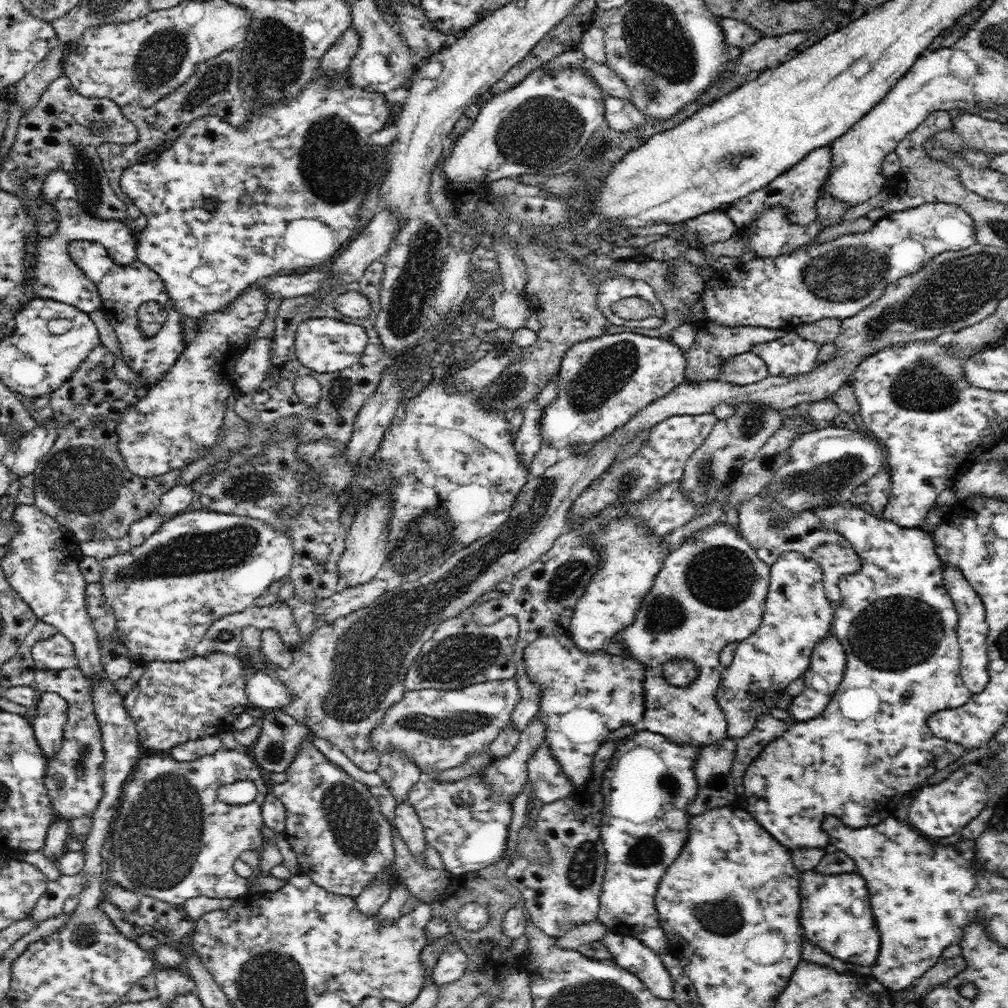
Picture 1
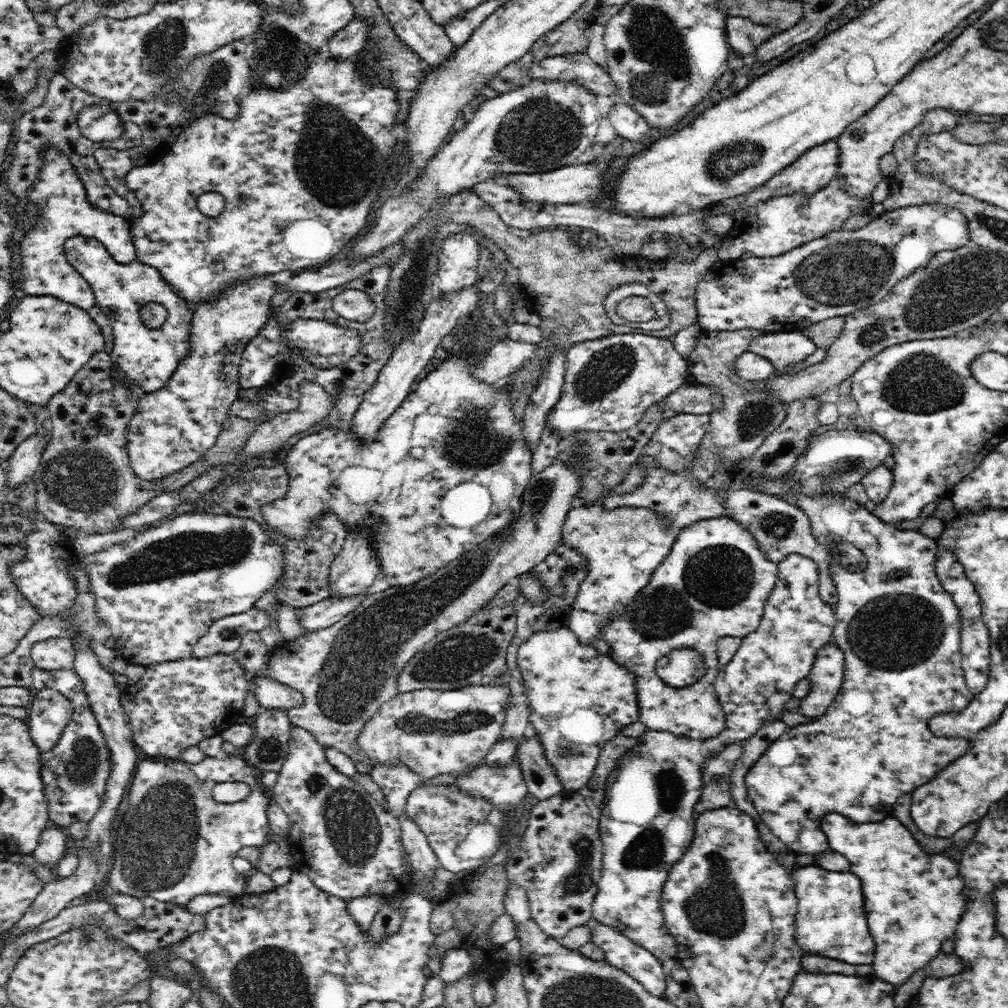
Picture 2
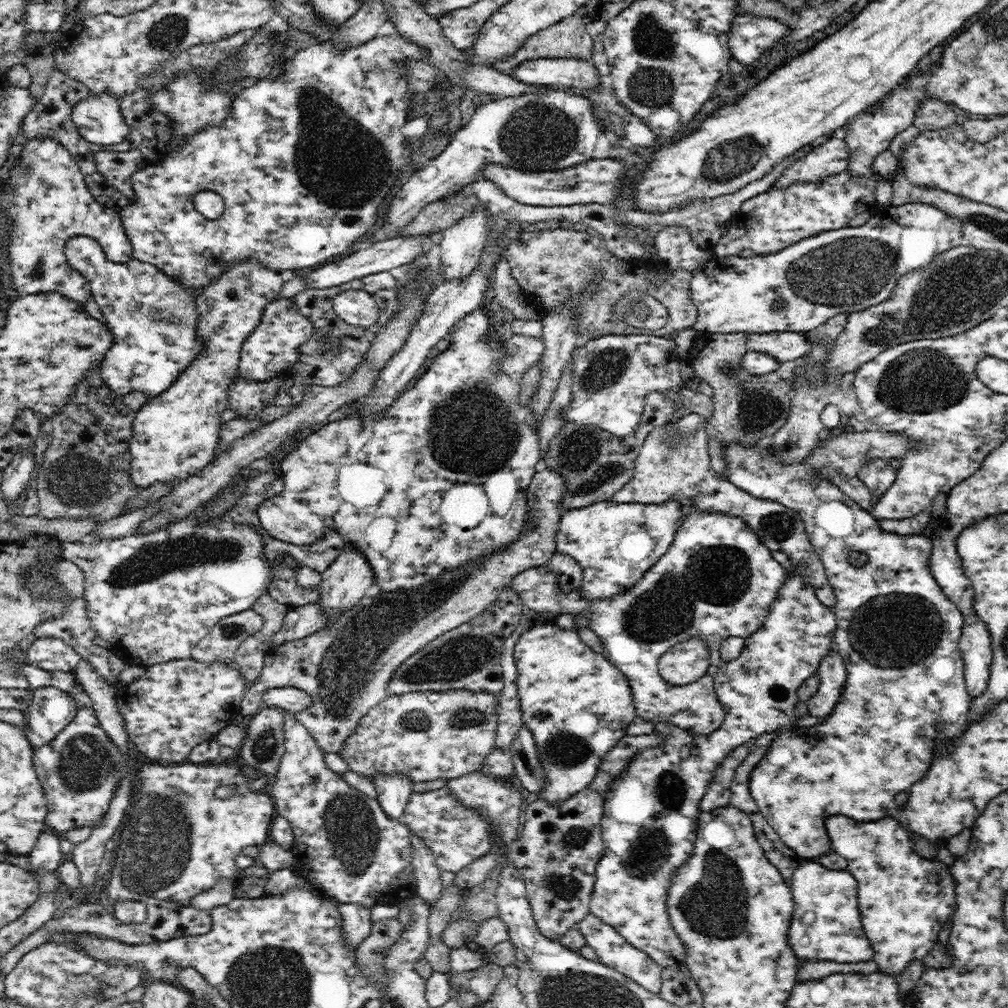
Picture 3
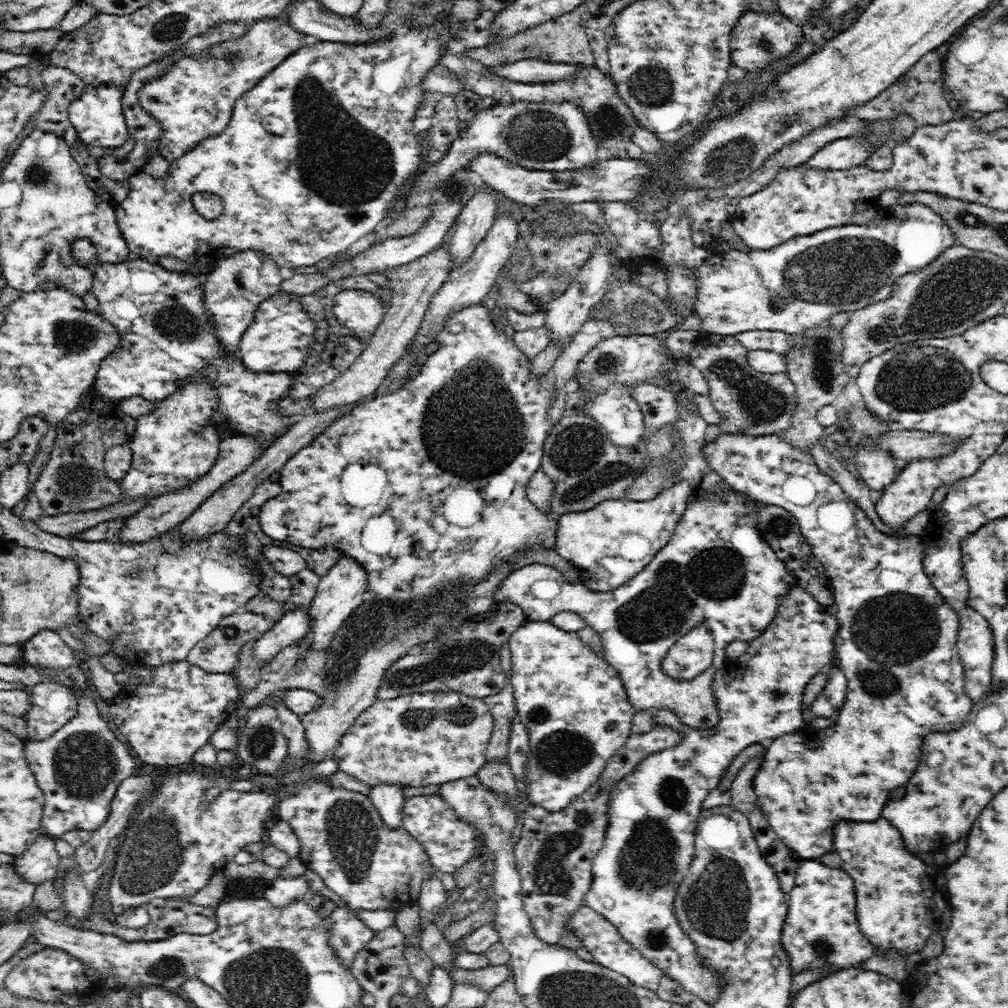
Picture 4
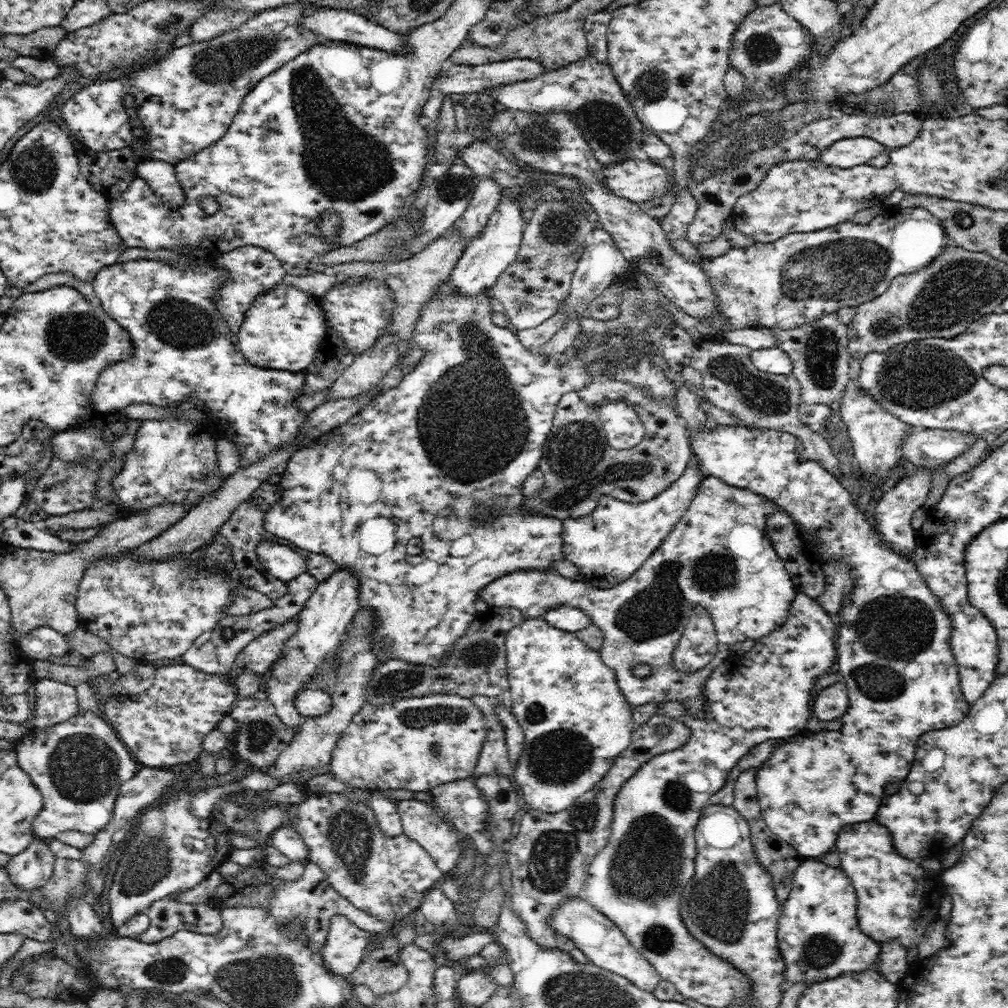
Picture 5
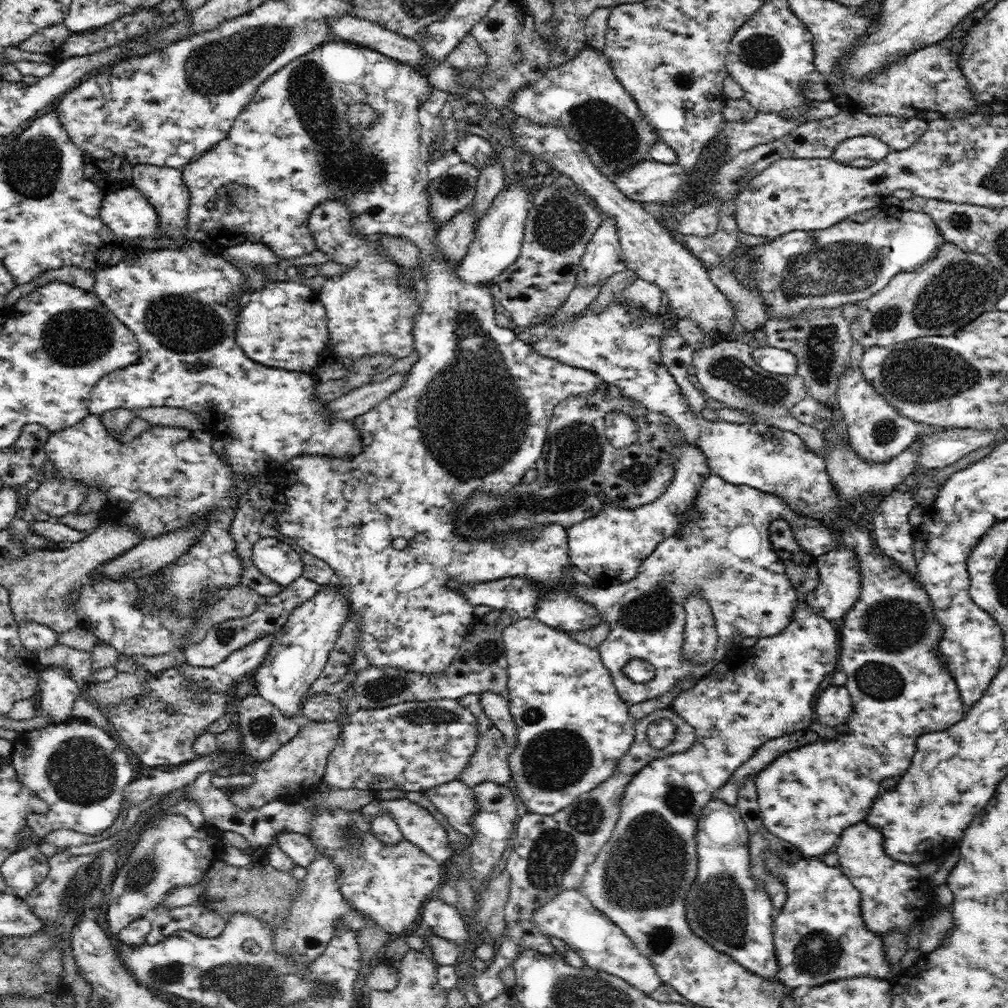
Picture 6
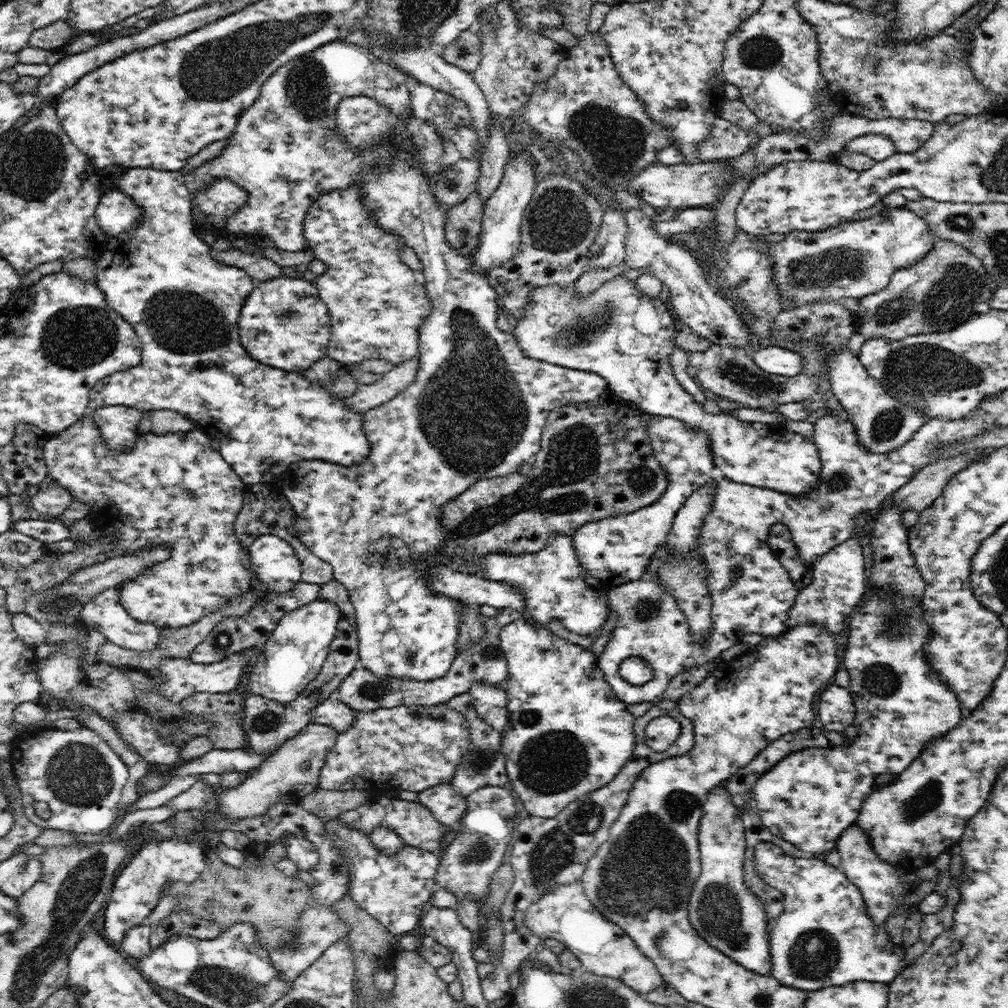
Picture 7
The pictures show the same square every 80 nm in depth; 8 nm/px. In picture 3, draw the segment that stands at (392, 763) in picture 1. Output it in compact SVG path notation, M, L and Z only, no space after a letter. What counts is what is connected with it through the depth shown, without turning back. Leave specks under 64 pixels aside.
M376 774L374 778L376 800L390 820L402 821L405 808L412 794L413 781L406 776Z

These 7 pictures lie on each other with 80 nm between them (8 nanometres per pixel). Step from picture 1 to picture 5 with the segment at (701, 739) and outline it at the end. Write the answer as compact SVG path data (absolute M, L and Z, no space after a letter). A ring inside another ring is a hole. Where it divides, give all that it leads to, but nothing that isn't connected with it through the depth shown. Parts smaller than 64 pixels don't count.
M707 474L700 483L696 496L692 499L682 518L670 535L648 557L648 560L624 582L612 588L596 588L584 580L575 581L562 576L554 568L546 570L519 570L501 576L488 583L478 592L492 606L520 609L522 618L542 618L548 610L567 604L583 610L591 622L602 632L603 644L599 650L604 664L615 670L616 683L626 701L632 707L645 704L663 704L668 700L679 700L689 715L704 716L704 682L712 674L715 666L724 662L730 654L731 645L743 639L759 639L768 636L784 624L788 609L797 595L785 563L774 550L766 532L766 521L779 508L771 498L765 498L749 488L736 488L726 484L716 476ZM696 606L705 608L713 618L718 637L718 652L709 662L707 669L697 672L675 670L672 664L673 650L683 638L688 618ZM649 664L652 672L647 677L636 677L632 668Z

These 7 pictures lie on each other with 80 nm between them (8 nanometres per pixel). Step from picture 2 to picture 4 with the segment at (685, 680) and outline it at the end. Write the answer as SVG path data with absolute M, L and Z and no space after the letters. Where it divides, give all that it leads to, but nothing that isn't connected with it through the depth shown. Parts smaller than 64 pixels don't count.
M705 624L692 627L670 648L663 660L663 671L676 680L692 680L698 675L706 675L715 656L715 638Z

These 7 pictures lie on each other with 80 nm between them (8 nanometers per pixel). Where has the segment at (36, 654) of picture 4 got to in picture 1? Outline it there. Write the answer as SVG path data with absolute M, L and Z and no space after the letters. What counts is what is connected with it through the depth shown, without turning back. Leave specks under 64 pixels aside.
M63 635L39 640L31 648L36 669L76 669L78 659L73 644Z

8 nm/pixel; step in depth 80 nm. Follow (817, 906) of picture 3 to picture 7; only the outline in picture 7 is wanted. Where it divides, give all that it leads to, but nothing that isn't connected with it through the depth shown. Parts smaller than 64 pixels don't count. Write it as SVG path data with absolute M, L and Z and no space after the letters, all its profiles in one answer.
M766 841L766 844L764 844L764 842L756 844L754 850L754 867L756 867L756 873L762 878L762 881L765 884L768 884L771 888L776 888L784 895L783 911L780 913L780 916L776 917L776 920L770 926L768 940L770 941L770 961L772 961L770 974L784 986L790 986L811 993L820 990L821 988L840 986L847 982L857 980L889 983L892 982L895 976L898 976L900 972L902 972L904 967L906 967L905 962L903 962L905 959L905 948L902 946L896 948L896 945L892 944L892 940L890 940L885 926L873 923L873 920L868 914L868 909L866 908L866 903L864 902L860 889L852 884L852 882L848 881L848 878L845 874L842 874L838 867L836 868L826 862L822 862L822 860L816 860L816 858L792 858L792 856L784 854L778 846L774 846L772 841Z

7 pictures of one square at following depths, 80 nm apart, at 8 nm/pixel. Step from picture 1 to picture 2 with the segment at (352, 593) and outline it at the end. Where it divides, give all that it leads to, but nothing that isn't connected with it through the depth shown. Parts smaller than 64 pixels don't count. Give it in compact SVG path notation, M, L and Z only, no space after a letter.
M368 591L351 597L328 597L327 599L311 604L302 609L295 609L301 628L307 632L314 632L332 626L336 621L342 620L362 600L368 596Z

